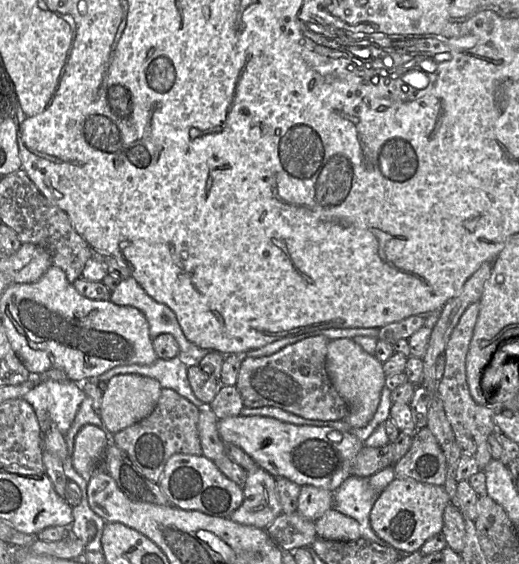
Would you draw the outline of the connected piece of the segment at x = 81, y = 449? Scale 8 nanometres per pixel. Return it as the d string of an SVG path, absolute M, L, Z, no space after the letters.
M91 424L83 426L78 432L74 443L72 464L83 478L89 479L98 470L110 444L110 436L106 430Z

